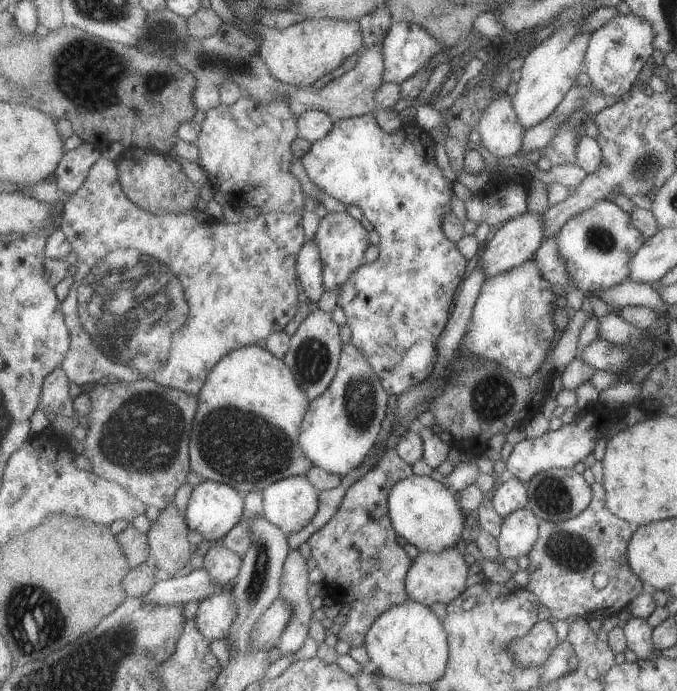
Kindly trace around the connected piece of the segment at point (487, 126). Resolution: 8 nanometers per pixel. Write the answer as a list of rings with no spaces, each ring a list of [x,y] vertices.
[[[510,94],[502,96],[488,108],[477,130],[485,148],[498,158],[522,154],[526,128],[520,122],[515,97]]]

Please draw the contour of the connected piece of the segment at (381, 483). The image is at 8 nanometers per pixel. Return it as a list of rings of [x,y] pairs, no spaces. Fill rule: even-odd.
[[[397,447],[390,448],[384,454],[381,463],[349,488],[338,512],[308,541],[312,555],[317,559],[318,567],[326,574],[326,578],[331,578],[332,586],[336,586],[336,590],[348,590],[346,598],[350,598],[352,611],[349,612],[347,623],[339,634],[339,640],[346,640],[353,647],[367,647],[368,635],[376,622],[380,620],[380,616],[387,613],[388,610],[392,610],[394,606],[406,604],[411,599],[411,594],[408,592],[408,577],[412,566],[415,565],[415,559],[398,542],[400,534],[396,530],[391,516],[391,496],[392,490],[400,482],[413,476],[414,466],[412,463],[406,462],[402,458]]]

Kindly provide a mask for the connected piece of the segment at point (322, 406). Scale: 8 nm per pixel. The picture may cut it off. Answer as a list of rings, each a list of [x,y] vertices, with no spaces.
[[[353,341],[346,344],[336,380],[322,396],[312,401],[312,410],[304,421],[300,444],[308,458],[341,478],[360,468],[380,440],[382,424],[388,418],[390,395],[364,350]]]

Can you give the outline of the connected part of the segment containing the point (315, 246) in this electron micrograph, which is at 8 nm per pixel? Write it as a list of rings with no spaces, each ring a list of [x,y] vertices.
[[[315,237],[304,245],[300,253],[299,273],[300,282],[304,284],[307,296],[312,303],[317,305],[324,298],[327,286],[324,284],[324,256]]]

